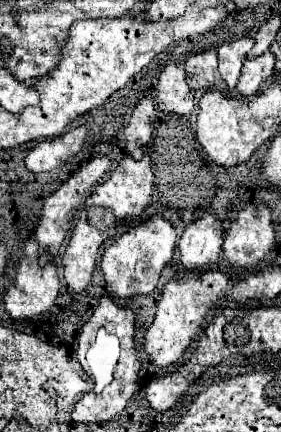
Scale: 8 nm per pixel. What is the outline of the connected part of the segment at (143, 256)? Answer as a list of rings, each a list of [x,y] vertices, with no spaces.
[[[160,215],[152,217],[150,221],[138,227],[132,227],[116,243],[112,243],[102,255],[100,267],[106,281],[106,291],[112,297],[120,297],[120,299],[128,299],[134,295],[150,295],[158,285],[162,269],[172,261],[174,245],[176,245],[176,231]]]

